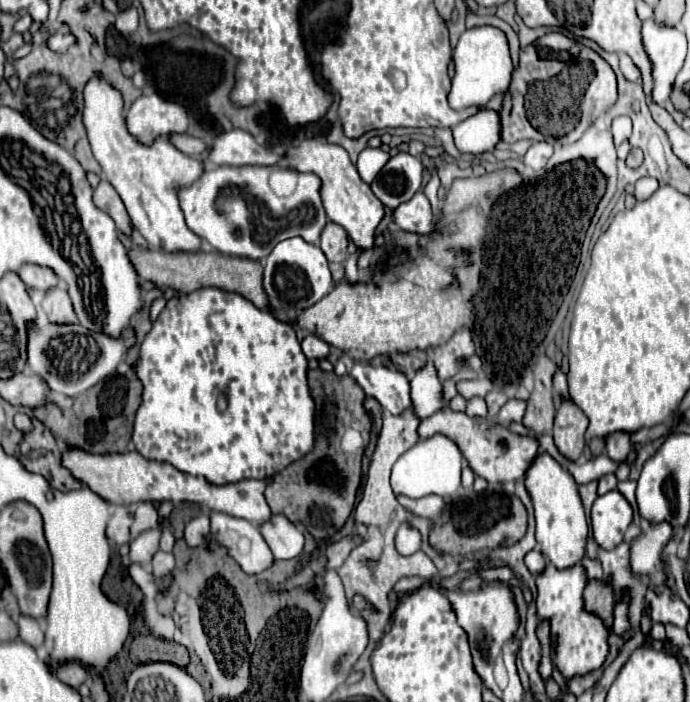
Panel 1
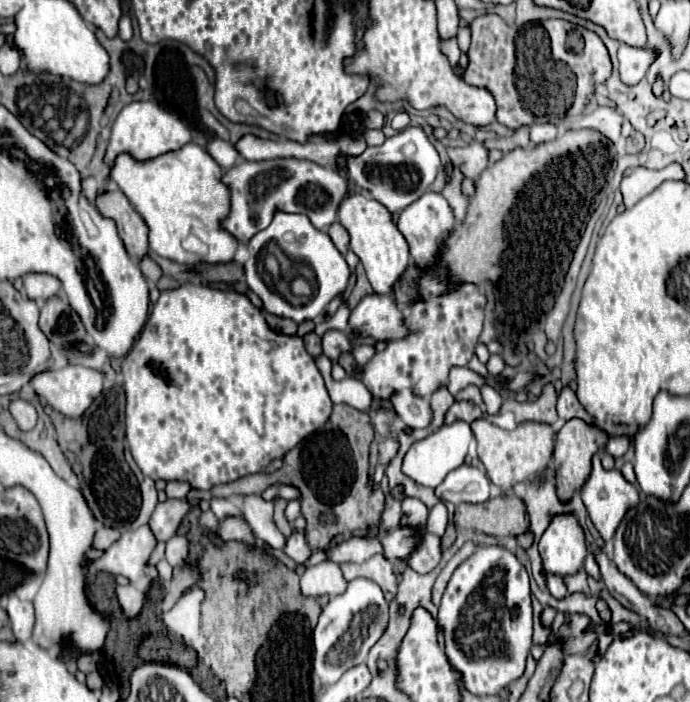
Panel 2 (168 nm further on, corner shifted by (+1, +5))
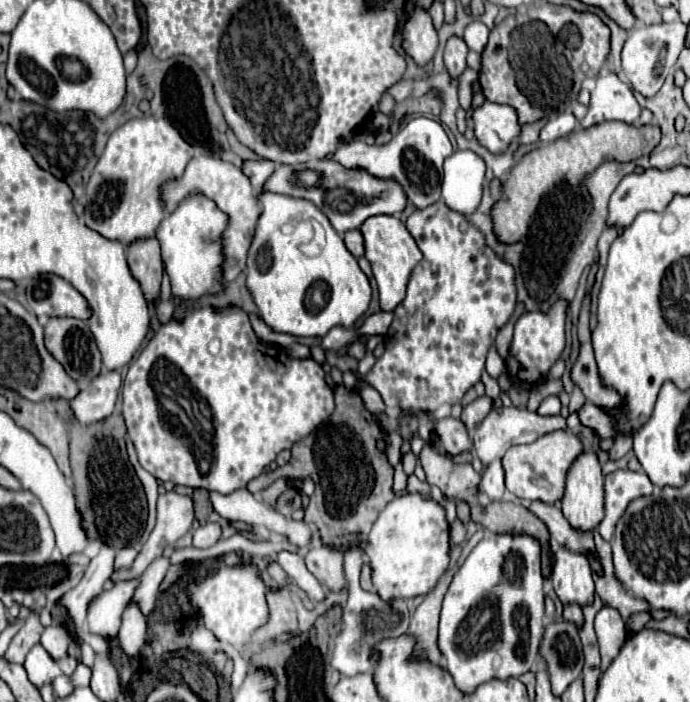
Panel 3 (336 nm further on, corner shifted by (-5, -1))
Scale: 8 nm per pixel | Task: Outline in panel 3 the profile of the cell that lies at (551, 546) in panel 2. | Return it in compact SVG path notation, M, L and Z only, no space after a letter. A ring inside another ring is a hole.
M560 548L554 554L552 580L554 580L554 590L562 600L562 604L576 602L584 606L584 604L590 604L594 598L592 570L586 554Z

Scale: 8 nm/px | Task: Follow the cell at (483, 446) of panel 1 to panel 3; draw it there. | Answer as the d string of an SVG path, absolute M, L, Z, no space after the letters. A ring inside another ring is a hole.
M554 430L550 434L540 436L532 444L512 446L504 458L502 468L506 476L506 490L510 490L520 500L540 500L546 504L554 504L564 496L564 480L570 464L582 452L582 442L568 430Z

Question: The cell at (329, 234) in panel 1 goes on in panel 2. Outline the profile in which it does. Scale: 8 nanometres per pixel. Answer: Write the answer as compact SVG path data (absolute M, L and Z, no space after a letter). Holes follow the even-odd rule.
M334 222L334 224L330 226L328 234L330 234L330 238L332 238L334 246L336 246L342 254L346 254L346 252L348 252L348 244L350 244L350 238L348 238L346 228L344 228L340 222Z

